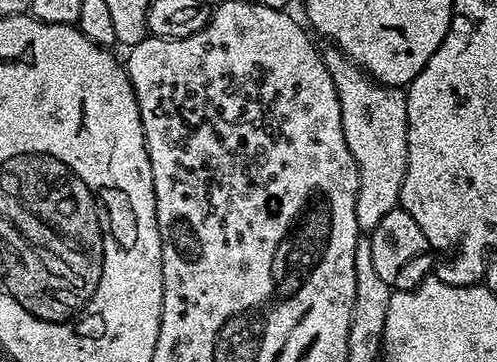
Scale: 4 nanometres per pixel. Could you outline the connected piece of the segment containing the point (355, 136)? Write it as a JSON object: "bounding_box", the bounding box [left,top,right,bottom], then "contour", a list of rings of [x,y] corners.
{"bounding_box":[322,48,407,232],"contour":[[[327,48],[322,51],[323,63],[333,76],[333,88],[337,88],[337,100],[341,104],[341,124],[345,132],[345,144],[353,152],[353,160],[359,169],[359,191],[357,192],[357,224],[360,231],[369,232],[377,228],[385,212],[400,205],[399,193],[407,171],[407,96],[402,89],[384,86],[376,82],[366,70],[351,61],[340,50]]]}

